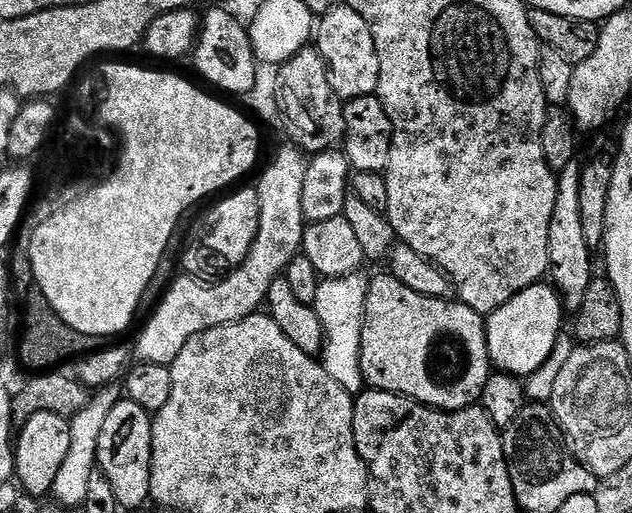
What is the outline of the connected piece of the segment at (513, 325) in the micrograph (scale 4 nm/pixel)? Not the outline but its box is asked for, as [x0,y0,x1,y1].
[485,283,564,379]

